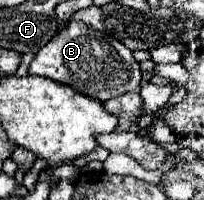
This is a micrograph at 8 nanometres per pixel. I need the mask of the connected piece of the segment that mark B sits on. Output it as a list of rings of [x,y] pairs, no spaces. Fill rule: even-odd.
[[[70,21],[64,31],[60,31],[52,41],[48,41],[48,45],[44,45],[44,49],[36,53],[34,61],[30,63],[30,75],[60,81],[102,103],[116,95],[136,91],[136,87],[140,89],[142,79],[140,65],[124,43],[78,21]],[[98,51],[108,51],[108,55],[98,55]]]

